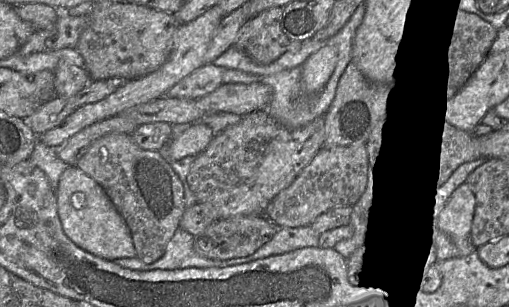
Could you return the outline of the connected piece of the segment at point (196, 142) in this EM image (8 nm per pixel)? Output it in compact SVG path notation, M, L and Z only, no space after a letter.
M192 124L170 146L170 157L181 160L188 156L199 155L214 137L213 130L204 124Z

